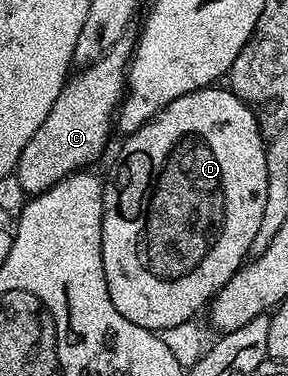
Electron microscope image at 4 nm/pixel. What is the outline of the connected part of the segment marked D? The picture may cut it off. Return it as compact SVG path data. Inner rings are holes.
M210 86L208 88L200 88L191 94L183 94L179 98L175 98L175 102L171 102L159 114L155 114L141 128L136 128L124 137L125 141L121 144L121 149L117 152L117 161L113 164L113 169L109 172L109 180L104 181L103 187L103 218L101 219L101 257L103 258L103 274L107 278L107 294L111 294L111 302L115 302L115 310L119 310L119 314L123 314L123 318L127 318L127 322L135 322L135 326L143 326L147 330L155 333L162 333L171 326L177 326L179 323L185 323L197 316L196 312L206 307L212 301L213 296L219 289L227 283L239 269L241 265L246 263L249 251L251 250L251 242L254 241L255 234L258 233L259 222L262 221L263 208L267 199L267 163L265 157L265 149L267 145L266 137L262 136L257 119L254 118L253 112L249 109L249 105L243 103L235 93L225 86Z

